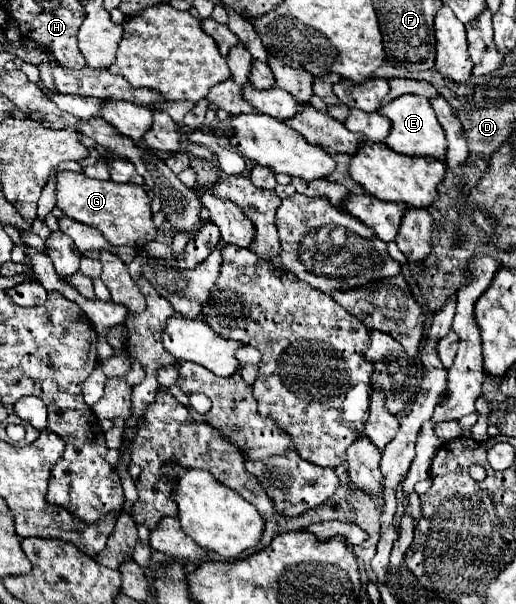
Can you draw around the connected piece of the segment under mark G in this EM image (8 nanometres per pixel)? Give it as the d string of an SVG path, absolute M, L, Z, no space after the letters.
M77 172L57 174L57 206L65 216L97 228L113 246L143 248L155 240L157 228L151 222L151 198L137 184L117 184L113 180L95 180Z

